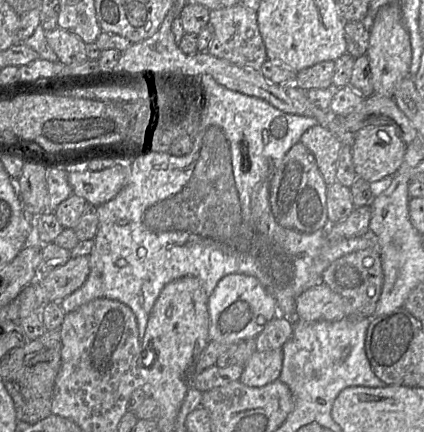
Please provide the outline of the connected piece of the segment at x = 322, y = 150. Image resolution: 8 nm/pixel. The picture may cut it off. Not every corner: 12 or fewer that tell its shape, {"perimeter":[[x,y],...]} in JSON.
{"perimeter":[[317,124],[300,143],[313,154],[325,183],[335,183],[343,145]]}

